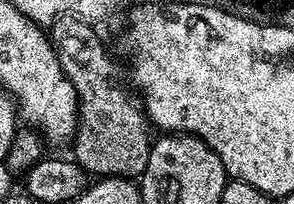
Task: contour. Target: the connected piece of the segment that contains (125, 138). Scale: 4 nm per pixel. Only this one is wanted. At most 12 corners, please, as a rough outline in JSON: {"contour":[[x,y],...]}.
{"contour":[[91,30],[57,41],[82,94],[73,159],[99,179],[142,178],[143,102],[115,85]]}

